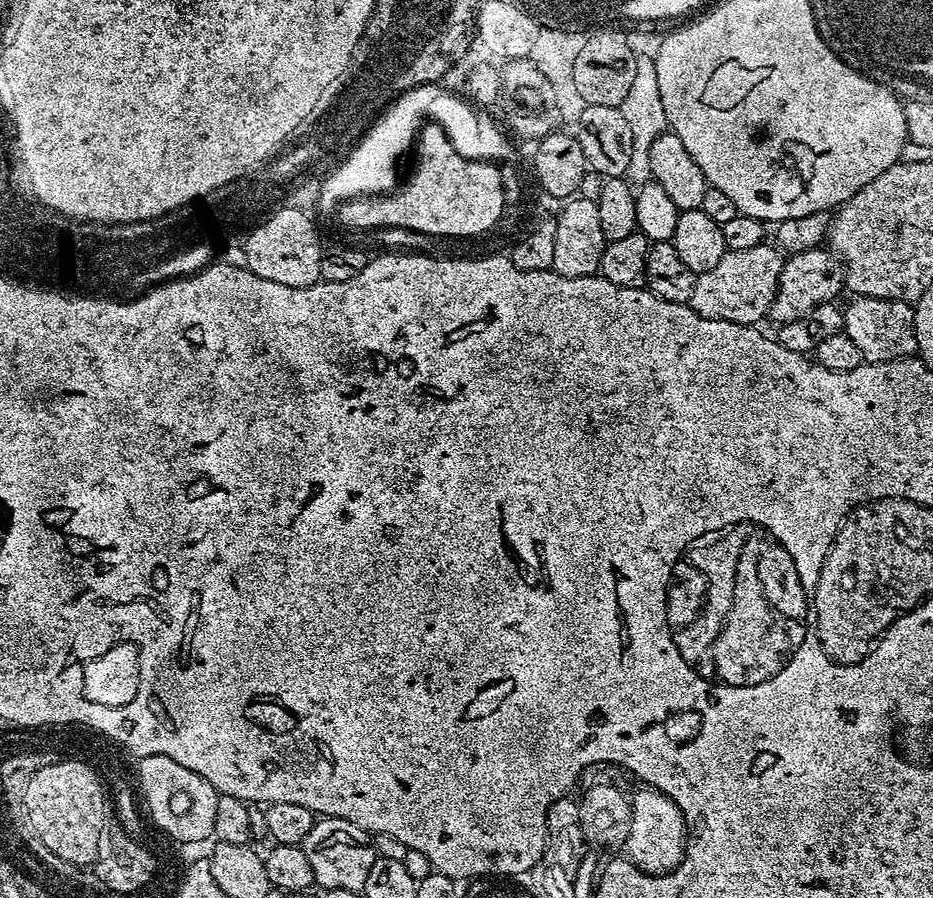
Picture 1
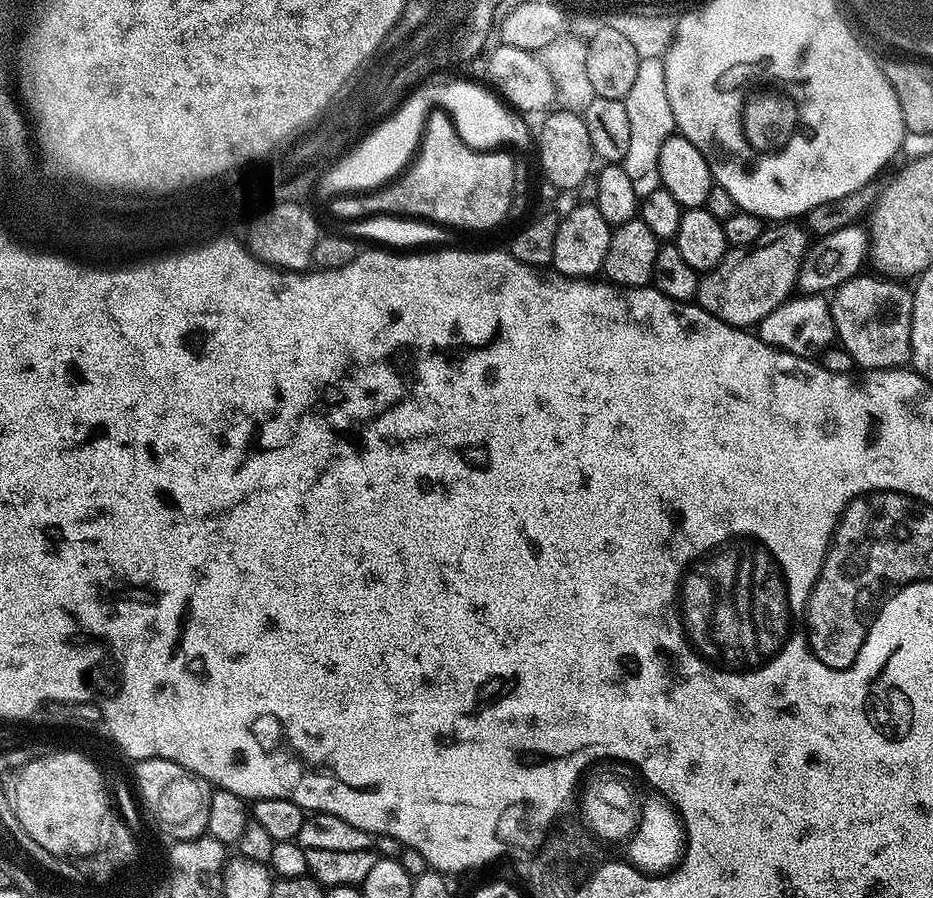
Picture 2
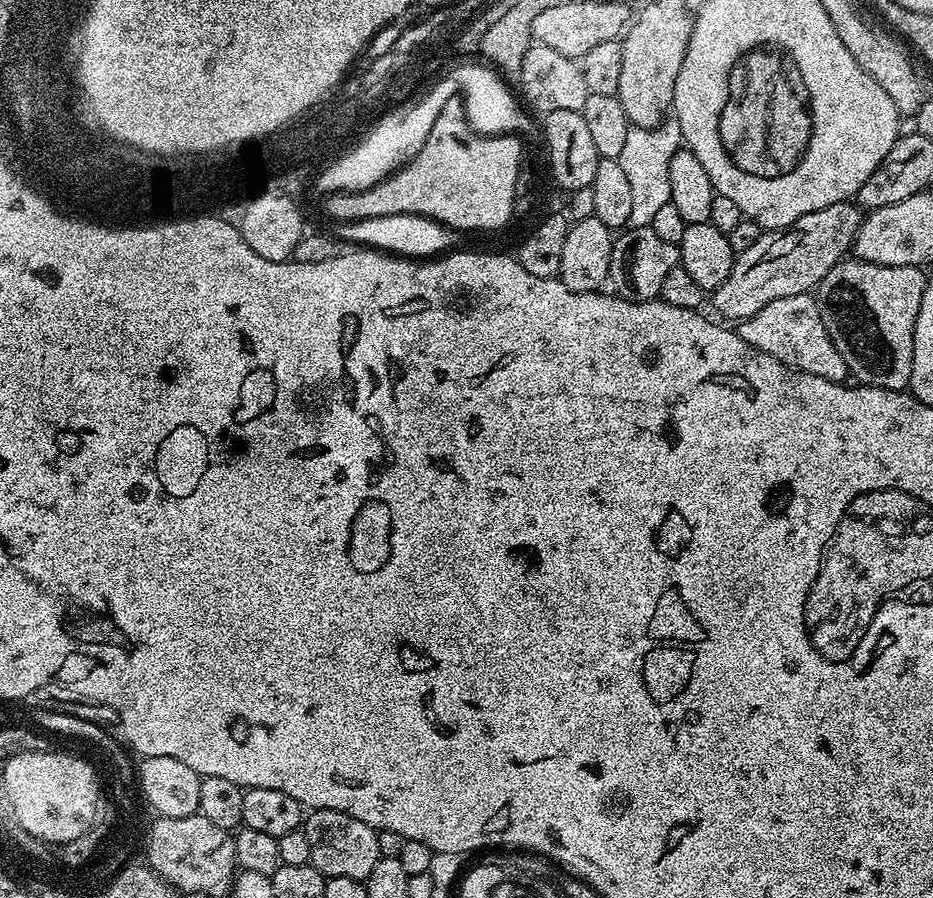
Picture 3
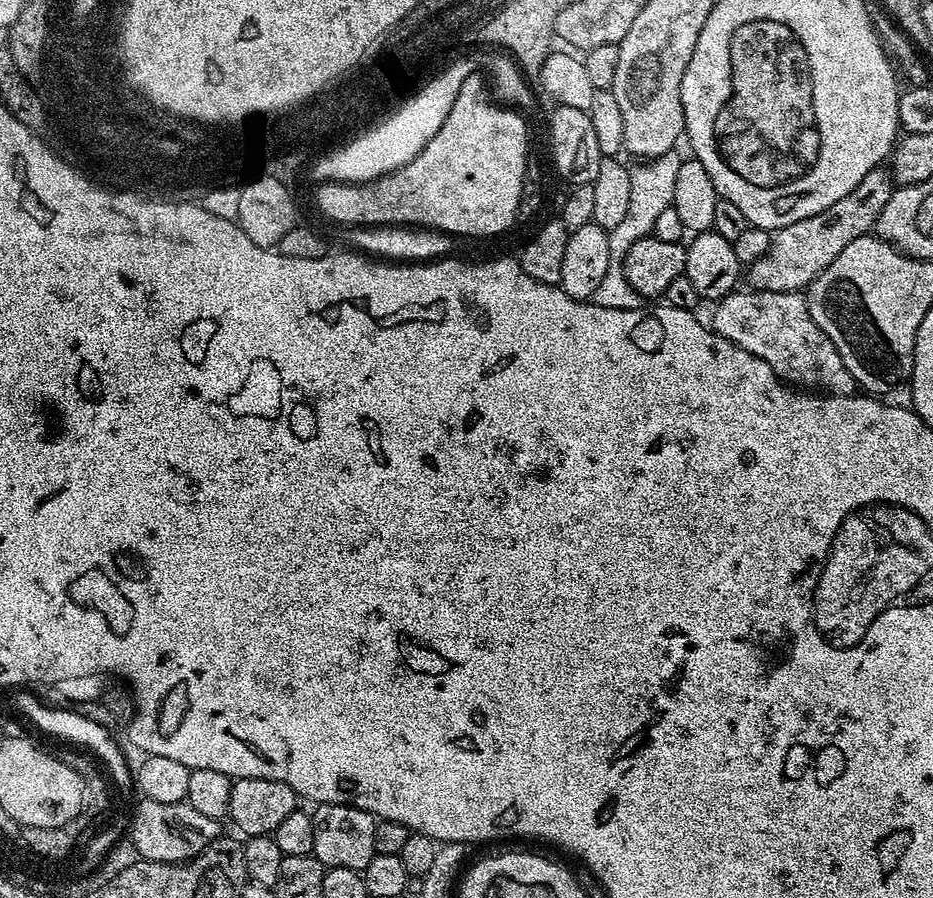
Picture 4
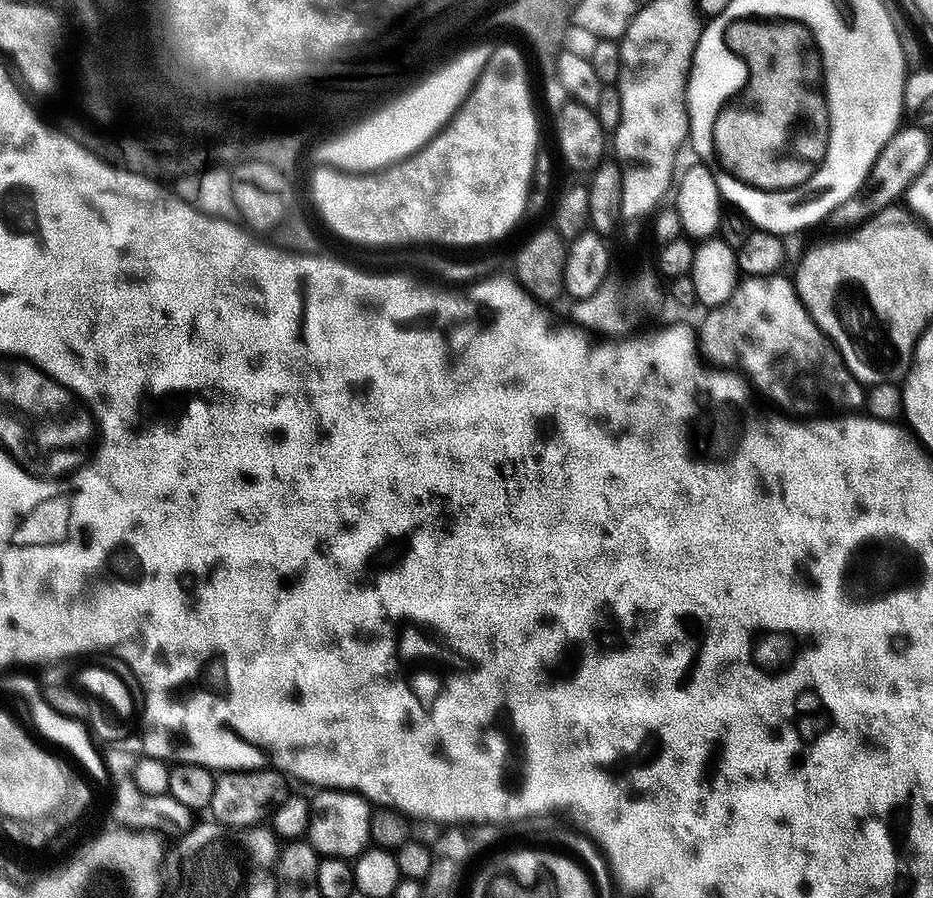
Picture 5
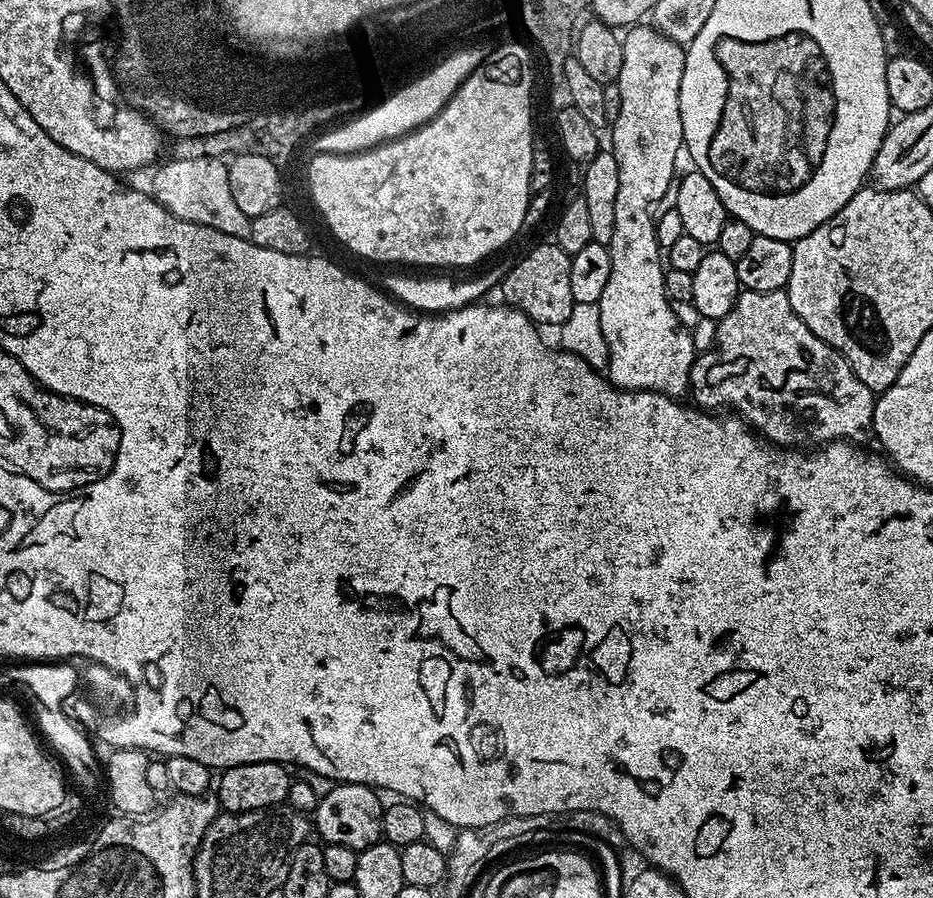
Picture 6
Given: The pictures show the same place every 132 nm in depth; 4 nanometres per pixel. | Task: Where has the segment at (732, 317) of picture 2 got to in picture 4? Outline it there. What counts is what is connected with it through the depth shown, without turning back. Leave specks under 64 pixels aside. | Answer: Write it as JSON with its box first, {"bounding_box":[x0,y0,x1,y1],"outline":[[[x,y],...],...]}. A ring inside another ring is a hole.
{"bounding_box":[746,168,894,292],"outline":[[[872,168],[850,194],[838,198],[834,206],[817,216],[802,218],[790,226],[775,229],[768,252],[747,265],[746,280],[752,283],[749,285],[762,292],[800,292],[807,289],[817,274],[826,270],[826,266],[830,266],[830,262],[834,262],[850,242],[859,236],[869,235],[875,229],[876,220],[894,191],[893,173],[885,168]]]}

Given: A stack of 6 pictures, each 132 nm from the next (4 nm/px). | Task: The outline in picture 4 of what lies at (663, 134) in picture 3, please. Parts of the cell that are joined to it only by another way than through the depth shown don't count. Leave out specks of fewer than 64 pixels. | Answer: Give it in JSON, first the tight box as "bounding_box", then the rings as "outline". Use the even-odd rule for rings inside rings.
{"bounding_box":[591,150,682,310],"outline":[[[673,150],[655,157],[645,168],[631,169],[632,189],[630,190],[630,210],[626,210],[626,218],[618,222],[608,232],[608,241],[610,242],[610,258],[612,265],[606,270],[606,278],[602,278],[602,286],[598,286],[596,293],[591,296],[591,303],[616,310],[630,310],[639,308],[642,304],[642,298],[628,284],[628,279],[624,273],[624,256],[642,237],[651,233],[654,222],[662,210],[672,207],[672,195],[674,194],[674,182],[678,178],[678,166],[682,156],[679,151]]]}

